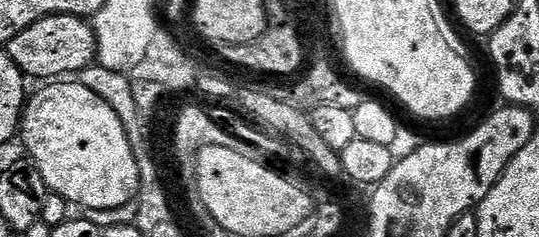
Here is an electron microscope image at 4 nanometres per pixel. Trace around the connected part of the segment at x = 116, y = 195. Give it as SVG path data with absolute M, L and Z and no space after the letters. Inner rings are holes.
M49 82L41 88L37 93L30 95L25 102L25 110L21 113L21 127L19 129L19 140L25 143L25 148L29 151L28 159L39 170L39 174L43 174L43 182L48 186L50 193L55 196L62 196L65 203L70 206L78 206L81 210L111 210L113 207L121 207L125 203L131 203L135 200L140 190L140 172L137 165L138 156L132 153L134 141L129 138L126 121L119 118L119 114L115 114L115 110L111 110L111 106L107 106L107 102L103 102L94 92L87 86L76 82Z

